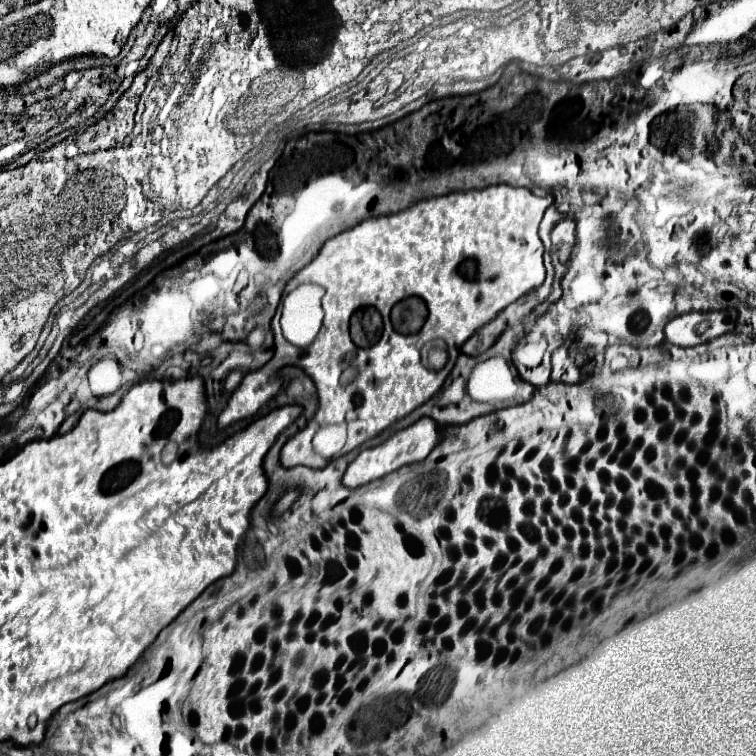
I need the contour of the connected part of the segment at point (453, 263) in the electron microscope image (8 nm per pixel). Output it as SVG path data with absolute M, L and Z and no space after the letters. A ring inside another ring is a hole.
M496 184L488 186L482 190L468 190L468 192L452 192L446 196L438 198L428 198L412 204L410 208L396 212L396 214L384 214L376 218L366 218L358 226L330 238L324 242L320 252L314 256L314 260L304 266L300 272L288 280L288 288L296 288L296 284L312 282L320 284L326 288L326 298L324 298L324 324L316 340L308 348L296 348L294 344L288 344L280 332L280 310L272 318L272 332L276 340L274 356L272 360L262 366L260 370L244 376L232 398L264 398L272 396L268 390L262 390L264 384L266 388L272 386L272 378L276 372L284 366L298 366L302 368L314 382L316 392L318 392L318 412L314 418L302 428L296 436L292 436L282 452L280 452L280 462L284 468L294 468L294 466L310 466L310 468L324 468L324 458L314 452L312 448L312 436L316 430L326 424L326 398L334 398L336 390L342 398L348 398L352 406L358 412L358 418L348 424L348 440L370 440L384 428L388 428L392 422L404 418L424 402L428 402L444 384L446 376L450 374L462 344L488 320L492 320L498 312L502 312L508 304L516 302L520 296L528 294L530 290L538 288L544 282L546 268L542 262L544 254L544 244L538 236L538 224L546 212L546 208L554 202L554 196L536 196L528 188L514 188L510 184ZM466 260L476 260L480 264L480 274L478 276L462 276L458 272L458 266ZM362 306L376 306L378 312L382 312L384 318L384 336L380 338L378 344L372 348L360 348L350 340L350 316L362 308ZM434 338L444 338L452 346L452 360L440 370L432 372L426 370L420 362L420 348L434 340ZM356 366L358 368L358 380L350 386L340 384L340 374L348 368ZM250 382L250 390L256 390L258 394L246 394L246 384Z

